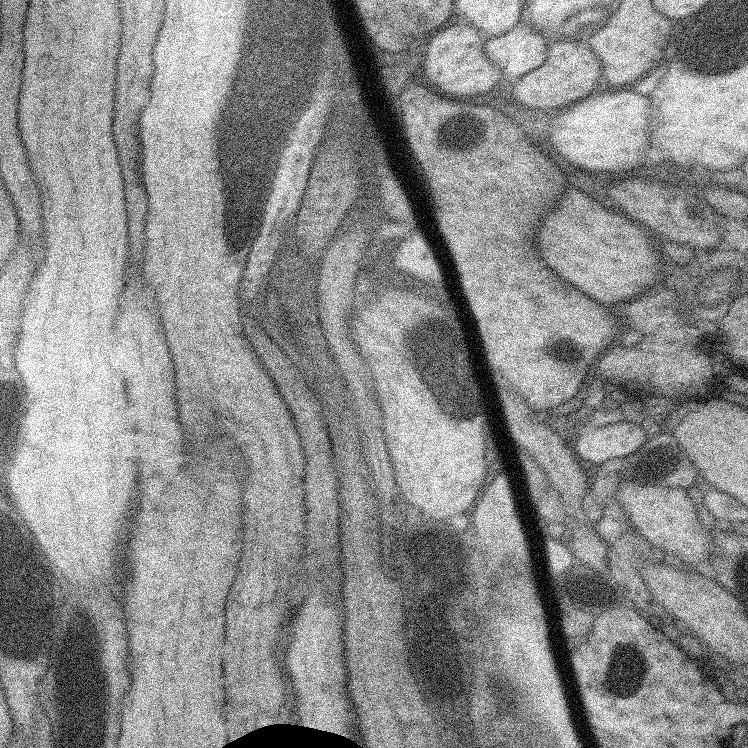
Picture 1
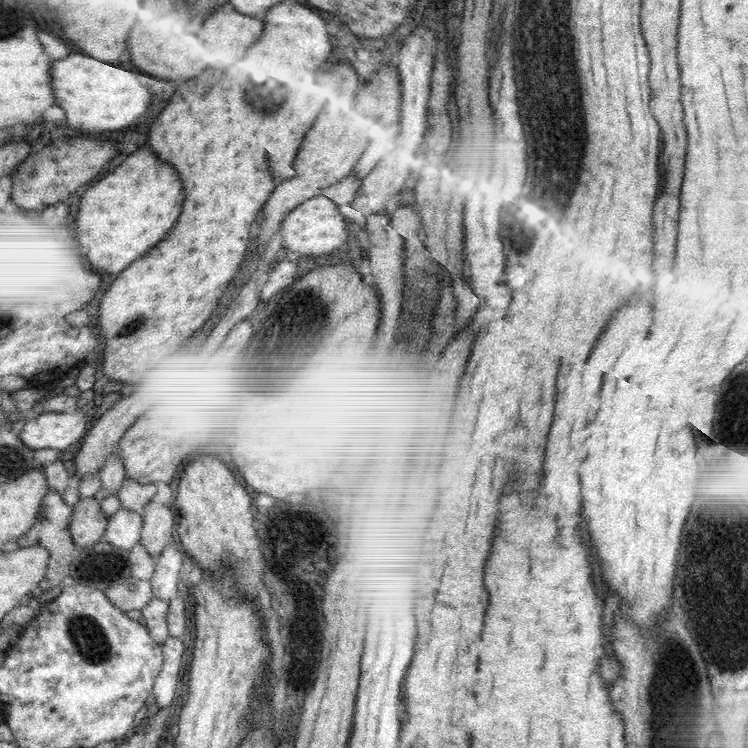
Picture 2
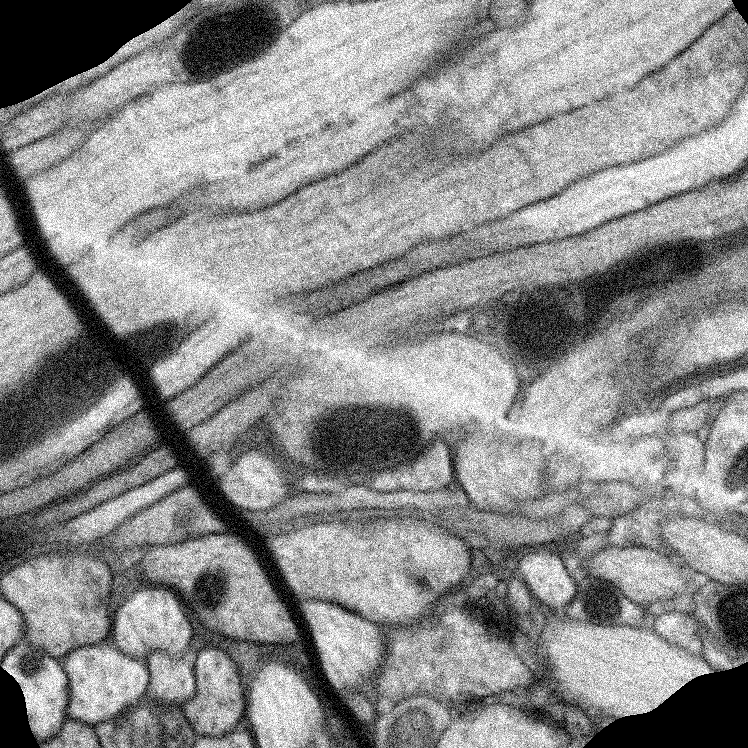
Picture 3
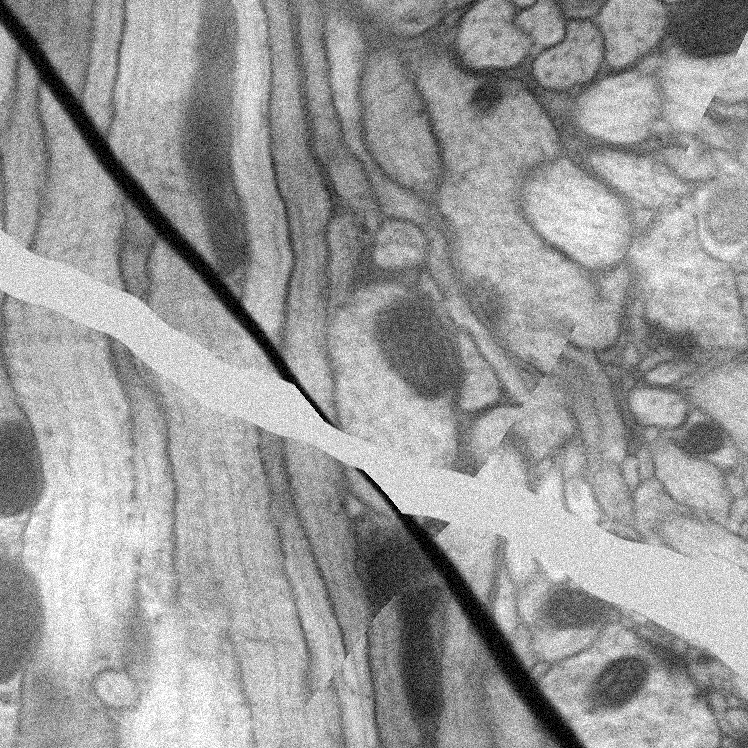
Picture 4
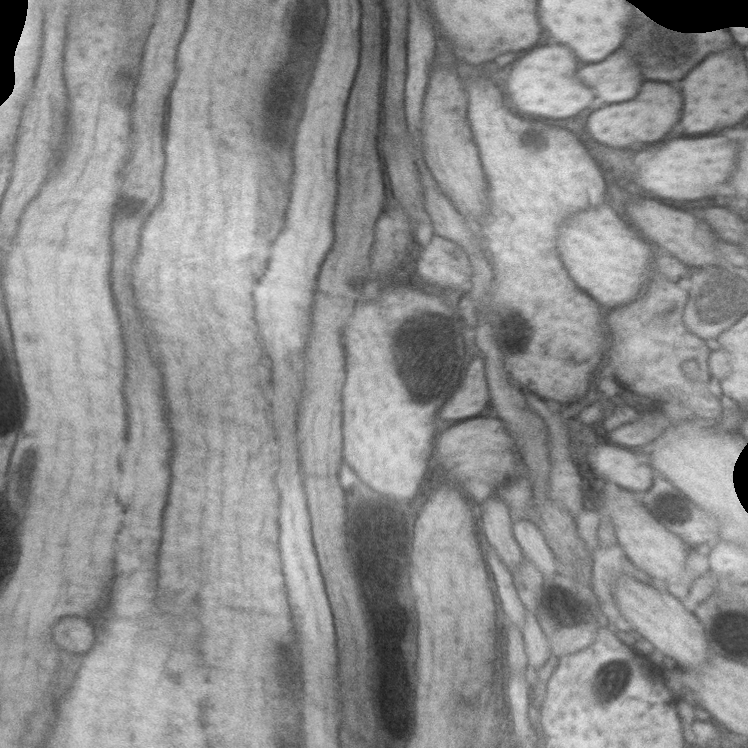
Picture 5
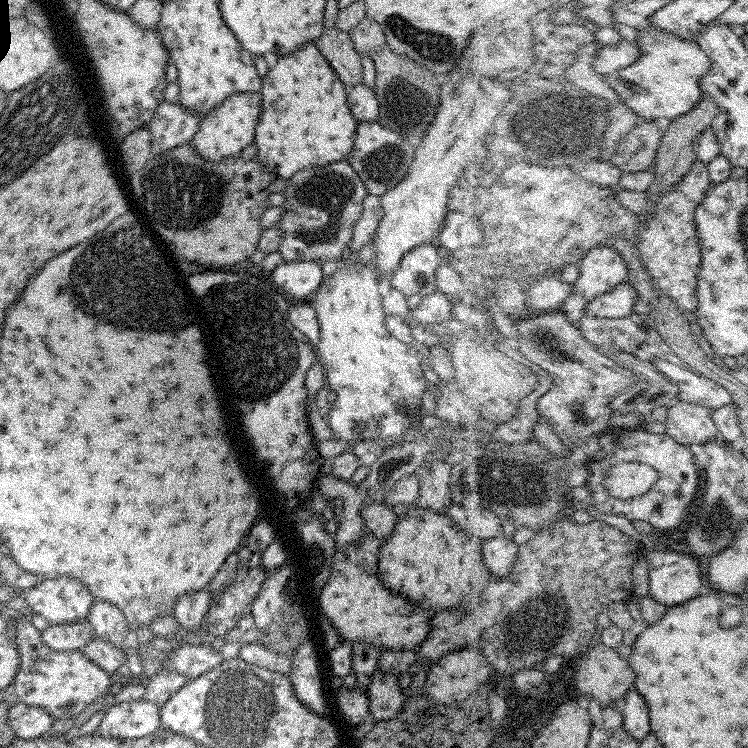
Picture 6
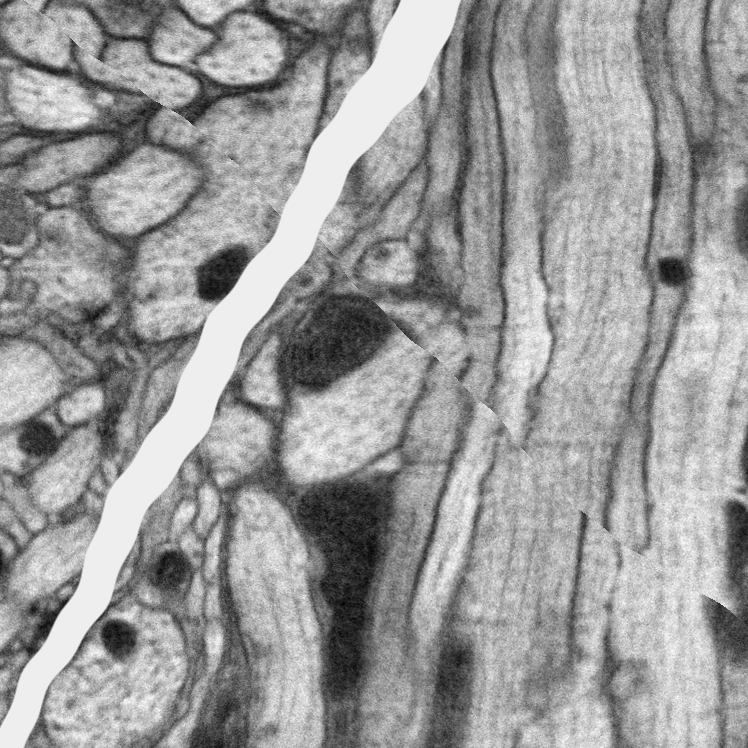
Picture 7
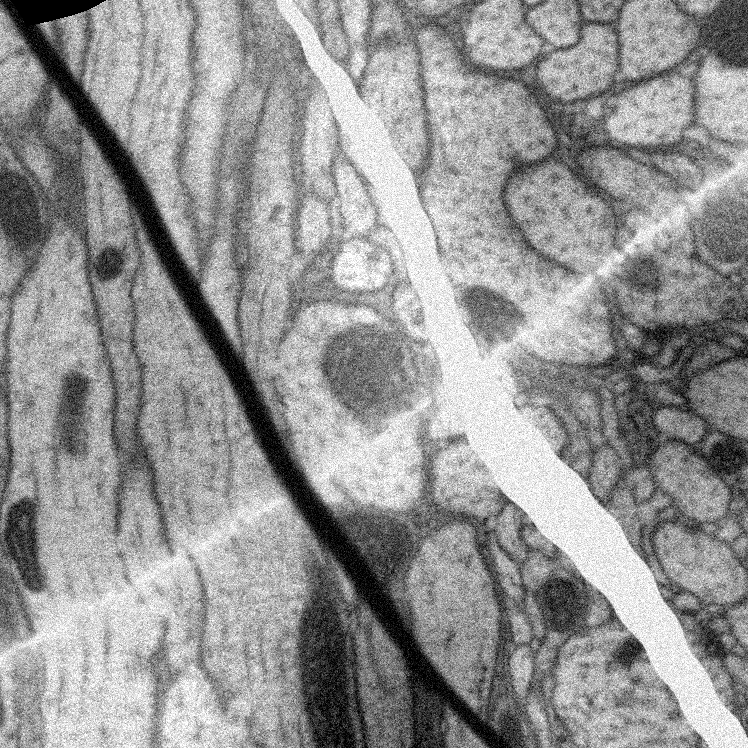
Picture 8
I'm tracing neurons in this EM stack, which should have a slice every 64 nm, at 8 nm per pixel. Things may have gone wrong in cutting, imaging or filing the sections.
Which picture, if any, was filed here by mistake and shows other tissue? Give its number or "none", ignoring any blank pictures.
6

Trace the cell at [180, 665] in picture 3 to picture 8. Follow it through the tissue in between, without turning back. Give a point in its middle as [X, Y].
[558, 20]

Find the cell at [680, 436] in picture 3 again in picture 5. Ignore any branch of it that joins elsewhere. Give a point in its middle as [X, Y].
[573, 639]

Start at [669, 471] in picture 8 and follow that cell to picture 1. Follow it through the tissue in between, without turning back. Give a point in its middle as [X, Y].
[668, 518]

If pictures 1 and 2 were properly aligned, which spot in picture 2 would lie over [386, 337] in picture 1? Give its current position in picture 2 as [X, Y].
[343, 319]

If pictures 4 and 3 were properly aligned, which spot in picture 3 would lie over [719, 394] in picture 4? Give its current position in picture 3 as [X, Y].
[566, 638]

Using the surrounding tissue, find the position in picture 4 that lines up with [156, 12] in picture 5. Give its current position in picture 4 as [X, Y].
[89, 60]

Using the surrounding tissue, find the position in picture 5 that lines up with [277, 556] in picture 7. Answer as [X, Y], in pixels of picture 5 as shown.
[437, 584]

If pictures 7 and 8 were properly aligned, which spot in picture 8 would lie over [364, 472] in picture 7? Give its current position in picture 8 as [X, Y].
[351, 506]

